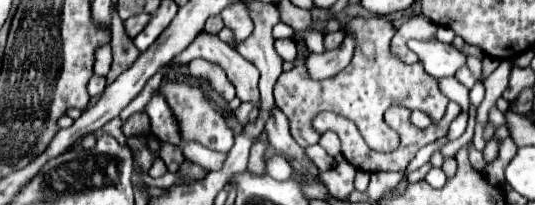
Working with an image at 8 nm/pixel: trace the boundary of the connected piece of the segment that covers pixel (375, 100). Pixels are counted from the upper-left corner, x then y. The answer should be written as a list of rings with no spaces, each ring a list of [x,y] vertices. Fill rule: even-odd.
[[[352,18],[346,26],[346,36],[352,36],[356,42],[354,48],[354,56],[352,62],[334,78],[322,80],[322,82],[314,82],[310,78],[306,78],[306,70],[304,66],[294,66],[292,70],[284,72],[276,86],[274,86],[274,100],[278,104],[278,108],[286,114],[286,118],[290,120],[290,134],[294,134],[294,140],[306,148],[306,146],[314,146],[318,144],[318,132],[312,128],[312,120],[320,114],[320,112],[334,112],[338,116],[344,116],[348,120],[352,120],[358,130],[362,132],[362,138],[366,140],[366,144],[376,150],[376,152],[394,152],[398,148],[398,134],[384,122],[384,112],[388,106],[392,104],[414,104],[414,102],[422,102],[422,110],[434,110],[434,118],[438,122],[438,118],[442,118],[442,114],[446,112],[448,106],[448,98],[440,92],[438,88],[438,80],[432,78],[430,74],[426,74],[426,70],[422,68],[422,64],[404,64],[398,56],[394,56],[390,52],[390,40],[396,34],[394,24],[388,18]]]

